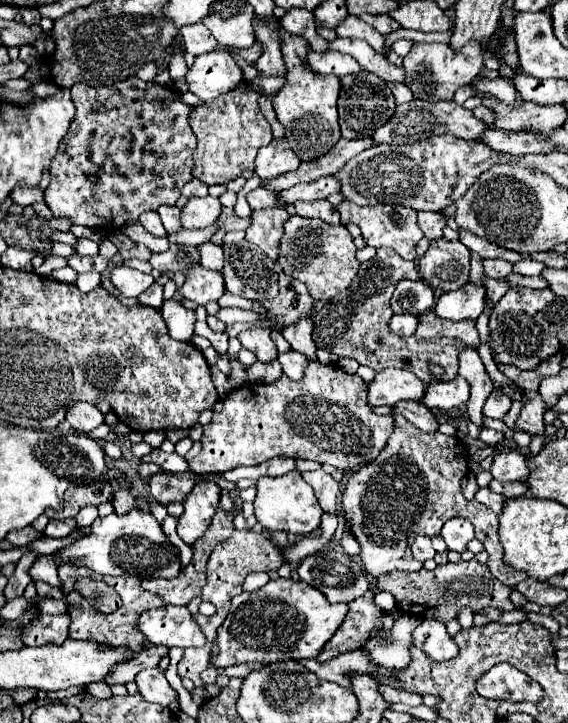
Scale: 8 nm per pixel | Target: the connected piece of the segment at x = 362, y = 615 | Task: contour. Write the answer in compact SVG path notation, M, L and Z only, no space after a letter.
M374 591L364 593L360 599L350 603L350 613L344 619L342 627L334 633L334 637L324 645L320 655L316 657L318 663L326 663L346 651L358 649L360 645L368 643L372 637L372 631L382 629L382 617L386 611L382 611L374 603Z

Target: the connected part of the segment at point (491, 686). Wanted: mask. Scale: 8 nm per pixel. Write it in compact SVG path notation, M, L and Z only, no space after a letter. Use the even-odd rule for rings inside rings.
M500 663L488 669L476 681L476 691L486 699L530 701L530 703L538 703L544 695L544 689L536 681L532 681L522 671L512 669L508 663Z

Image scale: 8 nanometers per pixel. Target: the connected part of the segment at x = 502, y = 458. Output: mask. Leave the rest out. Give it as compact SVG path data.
M518 449L504 451L494 459L490 473L498 481L526 481L528 477L526 455Z

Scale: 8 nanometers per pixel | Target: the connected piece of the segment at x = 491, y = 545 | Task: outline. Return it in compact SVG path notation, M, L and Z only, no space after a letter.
M394 415L394 431L380 455L352 473L344 491L344 513L352 535L362 547L362 563L372 577L380 577L386 571L418 571L422 567L410 553L410 545L416 535L438 535L442 525L452 517L468 519L476 529L476 539L482 541L488 557L490 573L504 585L516 587L528 579L502 561L498 541L498 515L476 499L464 499L460 491L460 479L468 473L468 457L458 437L442 433L424 433L408 423L402 415Z

